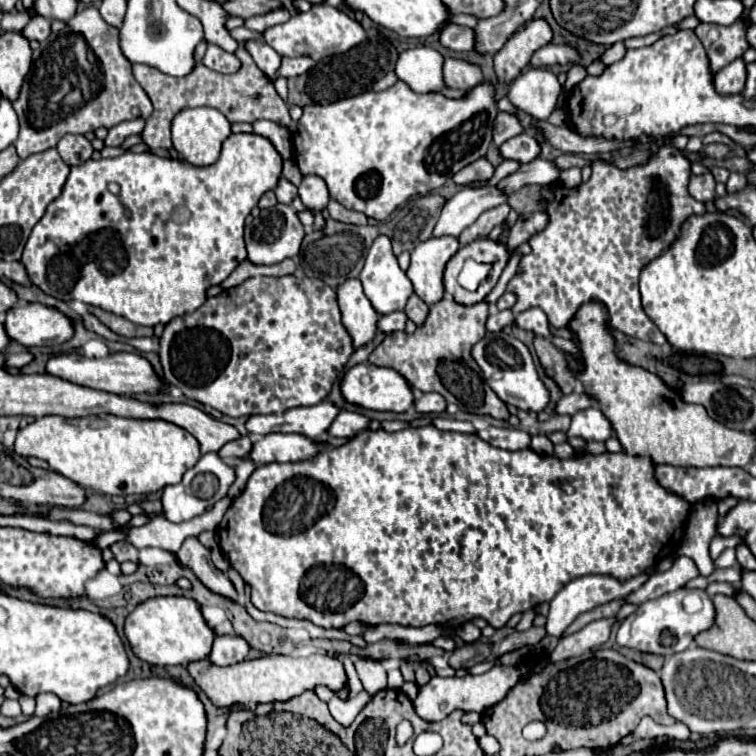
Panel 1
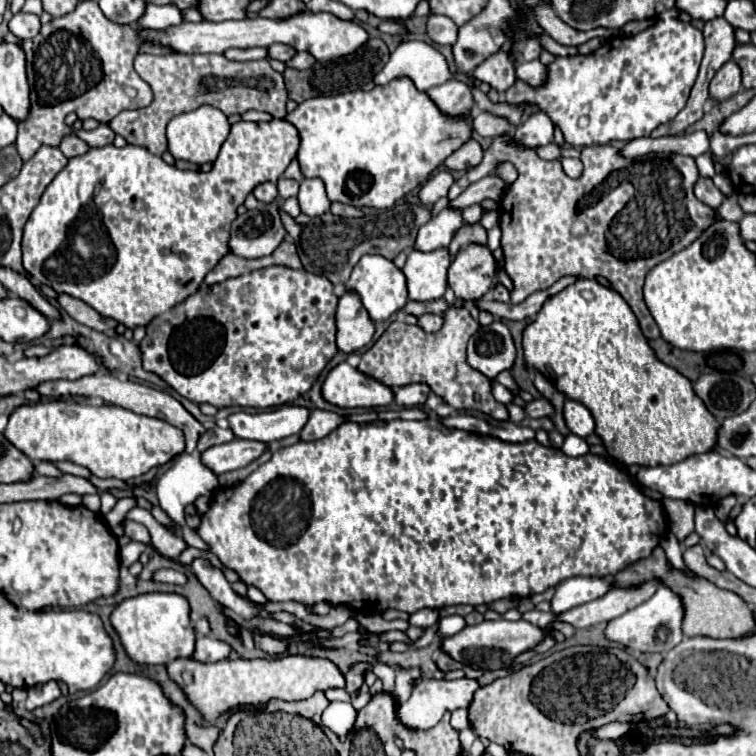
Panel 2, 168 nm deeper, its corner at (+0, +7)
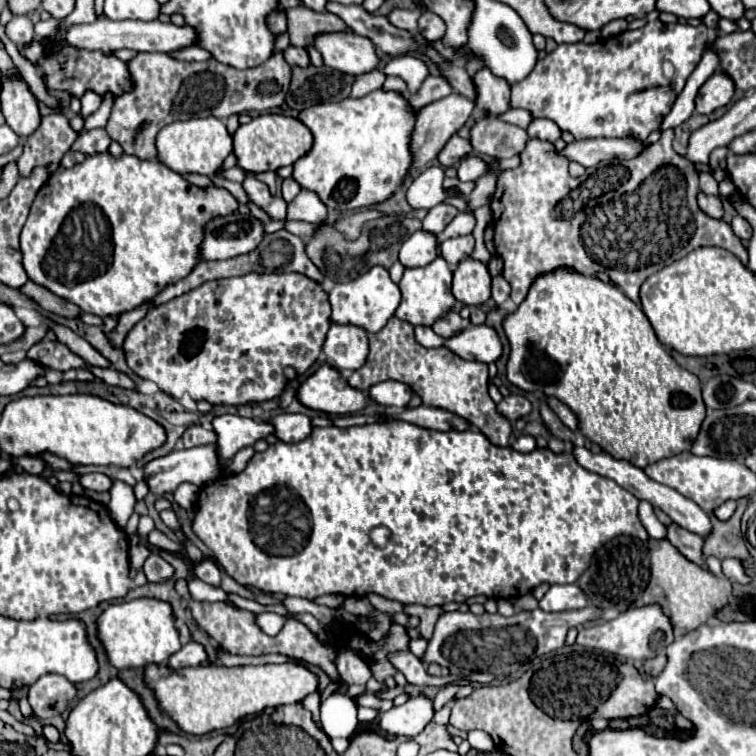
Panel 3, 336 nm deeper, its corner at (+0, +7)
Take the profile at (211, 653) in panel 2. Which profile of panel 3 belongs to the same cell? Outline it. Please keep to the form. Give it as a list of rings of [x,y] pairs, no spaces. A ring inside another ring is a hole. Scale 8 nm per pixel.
[[[189,642],[181,648],[181,652],[175,652],[167,664],[171,668],[185,668],[185,666],[199,666],[207,662],[207,652],[199,642]]]

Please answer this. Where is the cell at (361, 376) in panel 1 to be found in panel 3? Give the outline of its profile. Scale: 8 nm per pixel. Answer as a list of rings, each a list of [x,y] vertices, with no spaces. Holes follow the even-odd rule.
[[[323,364],[309,376],[297,396],[307,408],[327,414],[355,414],[369,404],[369,394],[349,386],[345,376],[331,364]]]

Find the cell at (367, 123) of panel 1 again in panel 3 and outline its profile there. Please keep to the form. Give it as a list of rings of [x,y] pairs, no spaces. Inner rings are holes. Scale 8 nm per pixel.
[[[379,88],[363,98],[345,98],[337,104],[315,104],[307,110],[301,110],[297,118],[311,130],[313,146],[303,158],[293,164],[293,178],[303,188],[317,192],[327,208],[335,208],[341,214],[359,208],[369,208],[373,204],[389,200],[395,190],[405,182],[407,172],[413,164],[411,136],[415,130],[417,112],[411,108],[411,104],[401,92]]]

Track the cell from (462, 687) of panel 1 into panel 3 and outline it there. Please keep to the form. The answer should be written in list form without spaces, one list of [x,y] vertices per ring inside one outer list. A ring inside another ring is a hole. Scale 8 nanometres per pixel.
[[[419,694],[415,698],[411,698],[409,702],[405,702],[403,706],[395,706],[391,710],[387,710],[381,720],[379,726],[385,734],[389,736],[417,736],[423,732],[423,728],[431,722],[435,710],[433,710],[433,698]]]

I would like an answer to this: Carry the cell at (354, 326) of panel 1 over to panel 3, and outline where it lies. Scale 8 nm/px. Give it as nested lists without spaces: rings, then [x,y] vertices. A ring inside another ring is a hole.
[[[333,324],[325,338],[323,352],[329,360],[335,362],[339,370],[345,370],[345,372],[357,370],[367,358],[369,336],[359,326]]]

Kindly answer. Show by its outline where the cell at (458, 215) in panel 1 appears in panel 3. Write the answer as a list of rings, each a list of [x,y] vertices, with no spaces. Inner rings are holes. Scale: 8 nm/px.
[[[425,230],[413,232],[413,236],[409,236],[409,240],[405,240],[405,244],[399,250],[399,262],[405,268],[425,266],[429,264],[429,260],[435,260],[435,256],[437,256],[437,236]]]

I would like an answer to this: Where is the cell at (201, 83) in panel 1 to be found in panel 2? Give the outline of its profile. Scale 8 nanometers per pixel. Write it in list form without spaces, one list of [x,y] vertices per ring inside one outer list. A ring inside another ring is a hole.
[[[139,54],[135,58],[135,70],[151,86],[153,102],[145,108],[119,112],[107,126],[113,128],[115,134],[123,136],[127,144],[143,146],[157,156],[167,150],[167,122],[173,116],[191,112],[203,104],[219,108],[225,116],[243,114],[247,110],[261,110],[273,118],[285,118],[287,114],[287,90],[283,74],[275,72],[269,60],[231,62],[223,54]]]

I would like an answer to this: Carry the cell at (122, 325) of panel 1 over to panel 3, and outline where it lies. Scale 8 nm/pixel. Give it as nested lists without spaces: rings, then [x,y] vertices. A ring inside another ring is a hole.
[[[29,282],[21,288],[23,294],[31,296],[45,312],[51,312],[51,314],[57,314],[57,316],[63,316],[63,318],[79,318],[81,316],[81,308],[77,308],[75,304],[63,300],[61,296],[49,292],[47,288],[41,288],[39,284],[35,282]]]

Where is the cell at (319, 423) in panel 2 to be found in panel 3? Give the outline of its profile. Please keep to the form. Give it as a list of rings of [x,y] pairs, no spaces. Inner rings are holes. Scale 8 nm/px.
[[[279,414],[271,422],[277,428],[277,438],[283,442],[301,442],[313,430],[311,418],[307,414]]]

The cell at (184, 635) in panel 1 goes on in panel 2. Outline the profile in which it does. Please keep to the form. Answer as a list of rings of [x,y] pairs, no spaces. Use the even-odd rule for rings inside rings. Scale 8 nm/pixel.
[[[153,592],[153,594],[141,594],[141,596],[135,596],[135,598],[123,600],[111,612],[109,620],[115,628],[115,632],[119,634],[127,656],[137,664],[167,664],[175,658],[189,658],[193,654],[195,632],[193,632],[193,626],[189,624],[189,602],[179,594]]]

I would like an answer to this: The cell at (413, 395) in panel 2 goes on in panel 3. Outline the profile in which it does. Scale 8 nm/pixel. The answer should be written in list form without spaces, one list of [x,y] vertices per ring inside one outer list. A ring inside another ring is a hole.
[[[387,380],[387,382],[381,382],[381,384],[375,384],[371,390],[369,390],[371,398],[381,404],[381,406],[395,406],[395,408],[407,408],[411,396],[413,396],[413,390],[403,384],[403,382],[393,382],[393,380]]]

